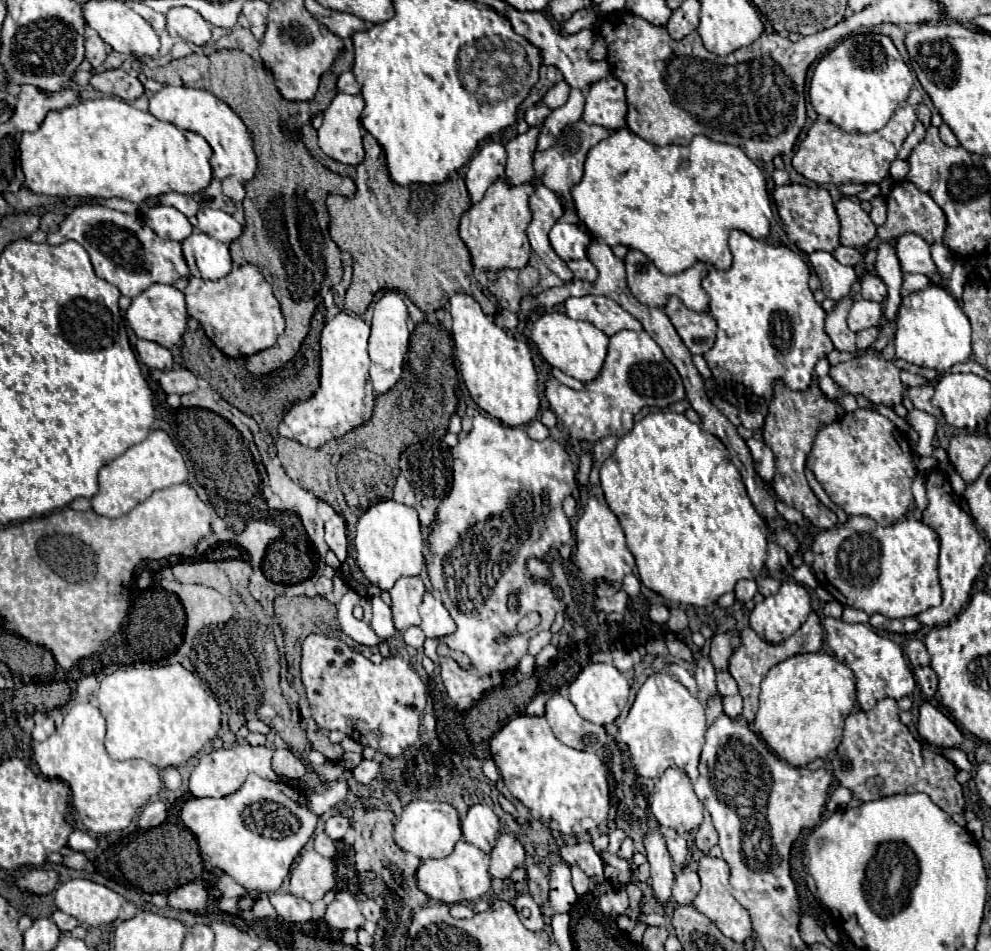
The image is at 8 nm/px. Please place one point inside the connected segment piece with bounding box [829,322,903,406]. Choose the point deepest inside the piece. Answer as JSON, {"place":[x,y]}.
{"place":[878,380]}

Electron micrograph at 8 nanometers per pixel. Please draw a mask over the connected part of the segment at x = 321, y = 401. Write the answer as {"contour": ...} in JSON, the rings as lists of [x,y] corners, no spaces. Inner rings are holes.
{"contour":[[[339,312],[321,330],[321,386],[305,402],[297,402],[285,414],[283,422],[291,428],[295,440],[309,448],[319,448],[333,438],[365,424],[373,414],[373,386],[369,382],[369,326],[361,316]]]}

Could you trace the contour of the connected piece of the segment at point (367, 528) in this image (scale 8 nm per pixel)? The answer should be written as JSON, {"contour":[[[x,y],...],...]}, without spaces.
{"contour":[[[383,500],[369,506],[357,520],[357,534],[353,540],[361,572],[381,590],[391,590],[395,580],[401,576],[421,574],[425,565],[424,543],[415,508],[395,500]]]}

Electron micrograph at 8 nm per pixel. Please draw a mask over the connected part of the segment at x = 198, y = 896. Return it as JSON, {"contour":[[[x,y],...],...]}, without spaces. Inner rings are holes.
{"contour":[[[189,882],[189,884],[169,892],[167,898],[169,898],[169,906],[171,908],[197,912],[197,910],[203,910],[205,904],[207,904],[207,890],[201,884]]]}

